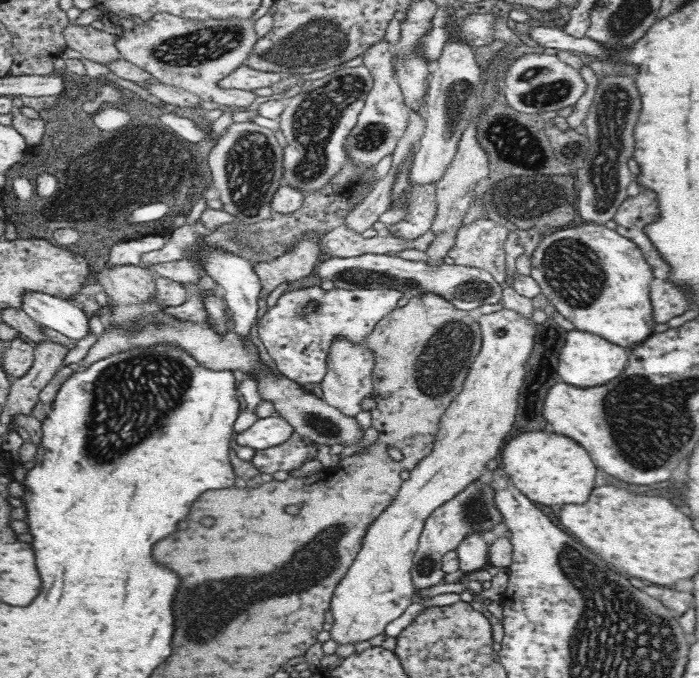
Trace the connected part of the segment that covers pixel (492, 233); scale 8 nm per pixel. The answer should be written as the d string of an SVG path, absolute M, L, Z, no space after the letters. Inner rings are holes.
M485 218L462 225L448 251L456 264L487 270L499 283L505 282L505 242L508 229Z

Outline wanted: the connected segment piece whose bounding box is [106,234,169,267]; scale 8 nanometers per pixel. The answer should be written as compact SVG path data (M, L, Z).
M148 235L141 236L134 240L119 241L112 245L112 252L109 256L109 262L106 262L108 267L112 265L140 265L140 256L147 252L161 249L169 235Z

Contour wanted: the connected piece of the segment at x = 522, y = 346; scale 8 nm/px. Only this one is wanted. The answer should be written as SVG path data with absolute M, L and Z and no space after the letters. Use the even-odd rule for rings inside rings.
M506 308L490 314L482 314L478 322L482 332L480 353L468 370L462 392L450 403L440 418L440 428L438 428L436 440L434 440L432 453L409 472L409 479L402 482L398 496L368 526L366 536L362 538L362 546L358 556L348 568L346 576L340 580L336 590L334 590L330 605L334 622L329 632L330 639L335 640L338 646L370 640L370 638L383 633L384 628L392 620L402 616L402 613L410 606L416 591L416 587L412 583L411 570L425 520L432 514L433 510L462 492L465 486L472 484L482 476L485 465L488 461L496 458L500 452L500 446L504 444L508 432L512 430L512 424L516 420L516 410L518 410L520 388L522 388L528 372L525 366L530 361L535 348L537 324L531 318Z

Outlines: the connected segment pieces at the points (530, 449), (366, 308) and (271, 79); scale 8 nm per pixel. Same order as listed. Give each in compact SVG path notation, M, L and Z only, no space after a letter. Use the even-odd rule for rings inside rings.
M546 431L525 432L512 438L502 450L502 468L518 491L526 495L534 504L545 504L556 509L565 504L584 504L594 488L594 476L596 476L596 468L588 452L576 440Z
M314 285L290 290L282 293L274 306L268 307L258 327L258 338L278 366L278 371L290 381L298 383L303 388L307 384L321 384L328 372L327 363L332 343L340 338L354 344L365 343L374 331L375 325L398 308L396 304L402 297L402 292L385 287L370 290L335 287L332 290L324 290L320 285Z
M242 64L232 74L222 78L218 84L225 89L253 91L258 88L270 88L270 86L278 84L283 77L284 74L279 72L262 72L250 68L247 64Z

